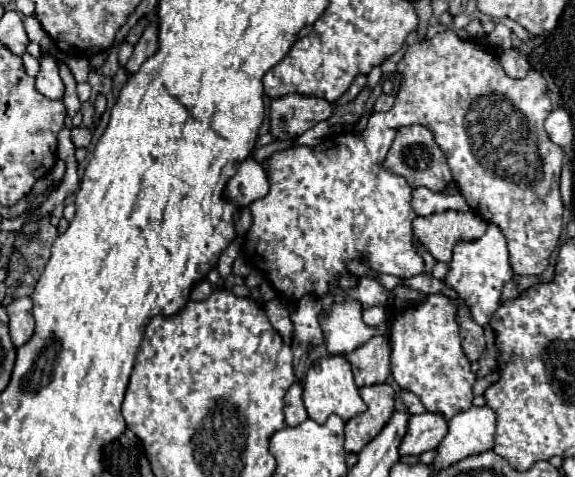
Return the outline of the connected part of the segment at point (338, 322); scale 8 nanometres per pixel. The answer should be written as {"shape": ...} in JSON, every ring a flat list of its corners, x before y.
{"shape":[[357,300,334,302,330,316,320,316,324,334,328,334,326,348,330,354,348,354,374,336,390,336,390,324,370,328,362,322,363,308]]}

